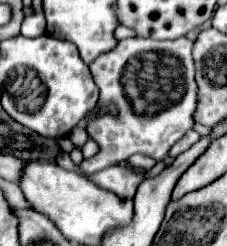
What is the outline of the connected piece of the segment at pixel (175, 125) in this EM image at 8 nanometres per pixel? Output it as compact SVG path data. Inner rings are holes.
M188 36L176 40L126 38L118 42L116 50L110 50L90 64L94 82L100 88L100 104L114 102L120 116L100 116L87 123L87 134L98 142L100 152L78 164L84 176L92 176L116 162L128 160L138 152L162 160L168 156L168 150L194 128L198 84L194 78L192 46L194 40Z

